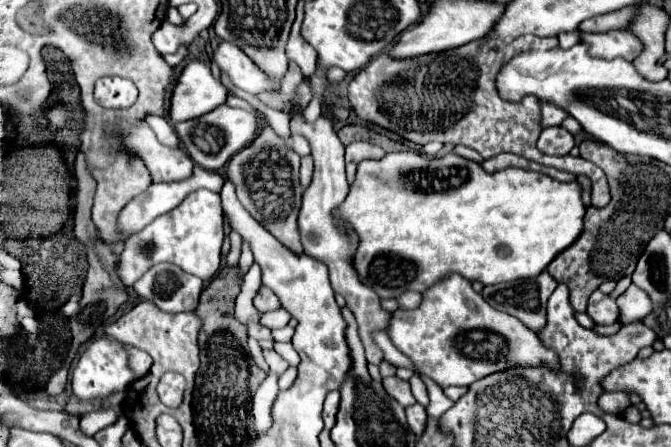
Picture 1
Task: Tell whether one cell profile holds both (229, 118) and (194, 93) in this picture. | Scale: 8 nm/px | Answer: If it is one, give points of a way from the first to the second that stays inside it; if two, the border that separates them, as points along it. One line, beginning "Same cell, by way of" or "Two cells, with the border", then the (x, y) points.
Two cells, with the border (173, 125), (181, 121), (202, 117), (210, 113), (215, 107), (222, 105)

